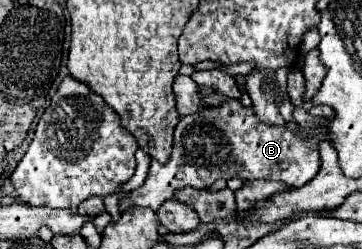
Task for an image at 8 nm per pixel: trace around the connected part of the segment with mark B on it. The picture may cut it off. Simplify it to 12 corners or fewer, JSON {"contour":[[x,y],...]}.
{"contour":[[239,100],[181,116],[169,164],[119,210],[185,186],[319,172],[317,138],[263,124]]}

